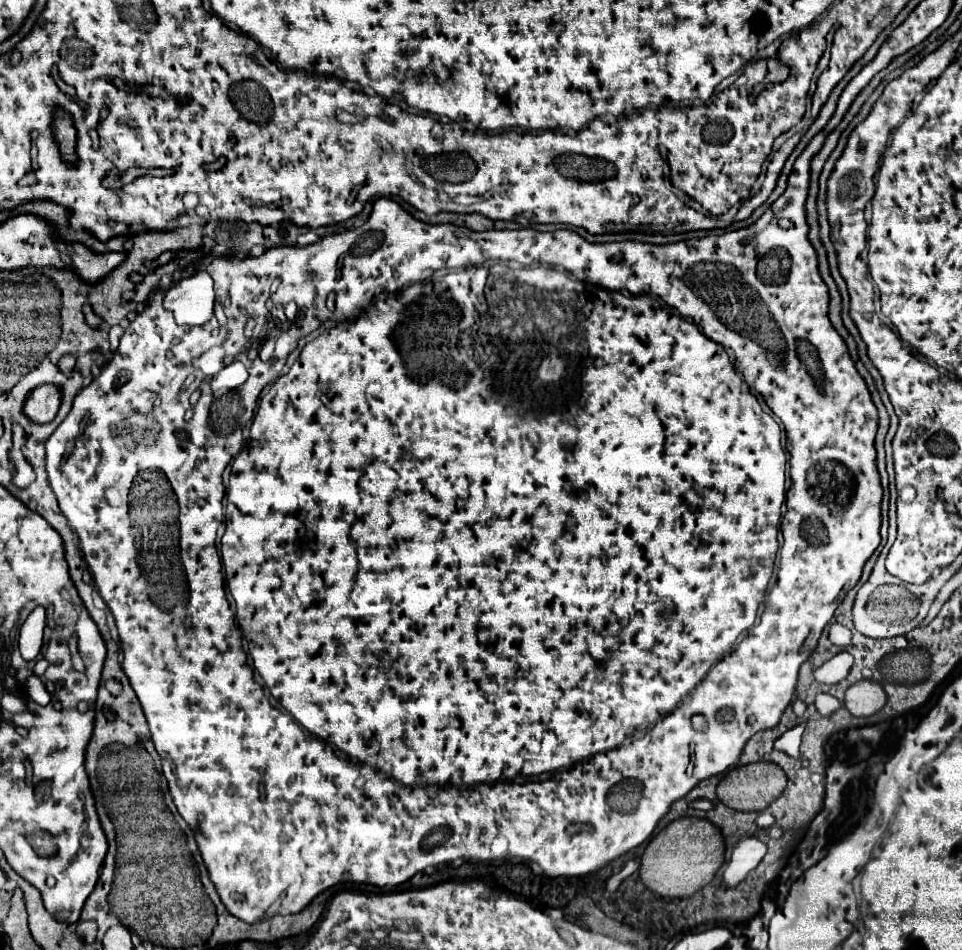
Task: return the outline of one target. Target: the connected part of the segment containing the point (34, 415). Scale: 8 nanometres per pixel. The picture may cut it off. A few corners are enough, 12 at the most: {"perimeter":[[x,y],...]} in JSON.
{"perimeter":[[45,383],[29,393],[23,413],[49,423],[61,405],[61,389]]}

